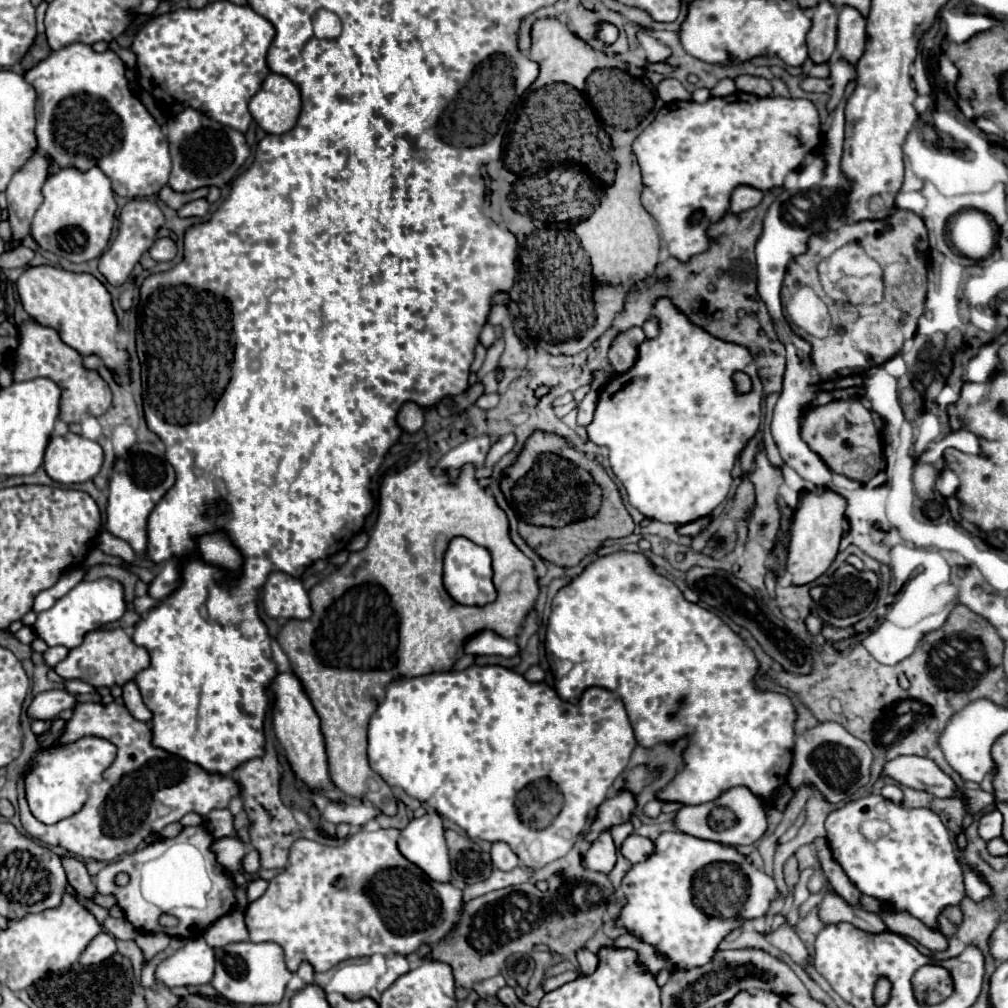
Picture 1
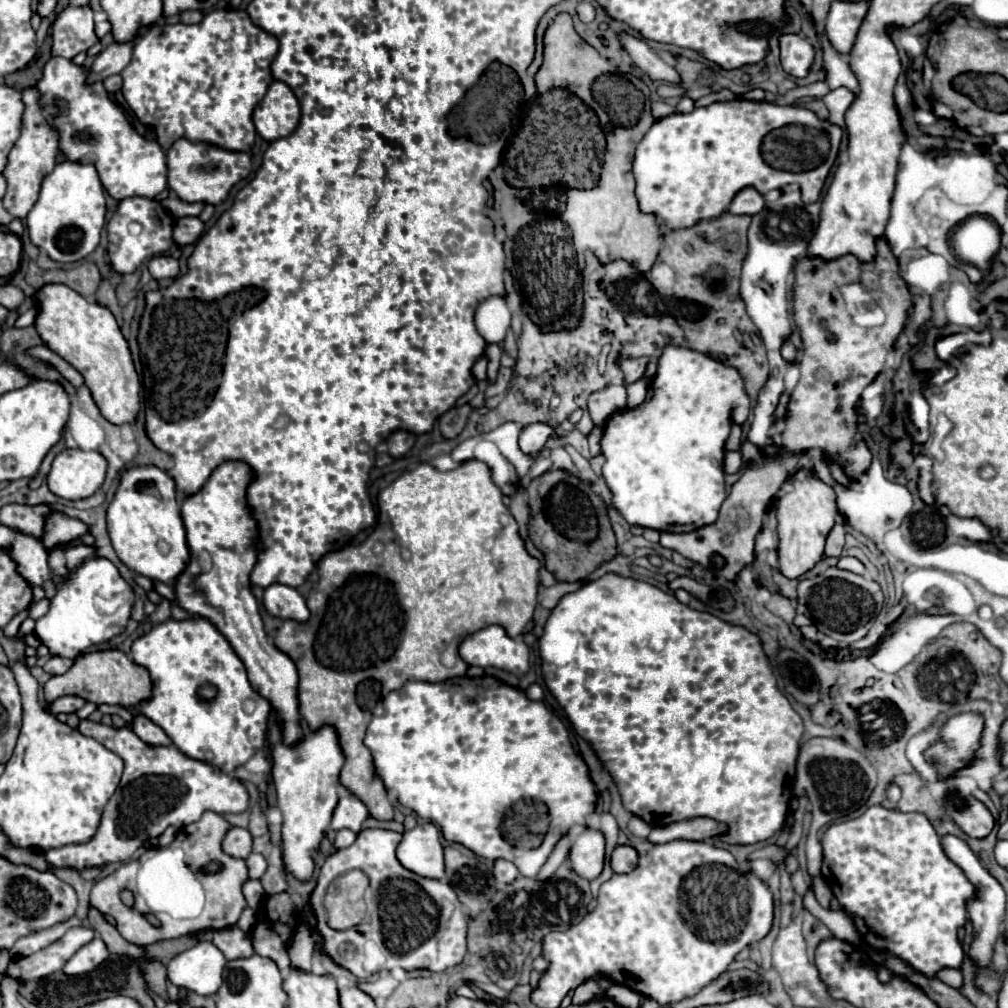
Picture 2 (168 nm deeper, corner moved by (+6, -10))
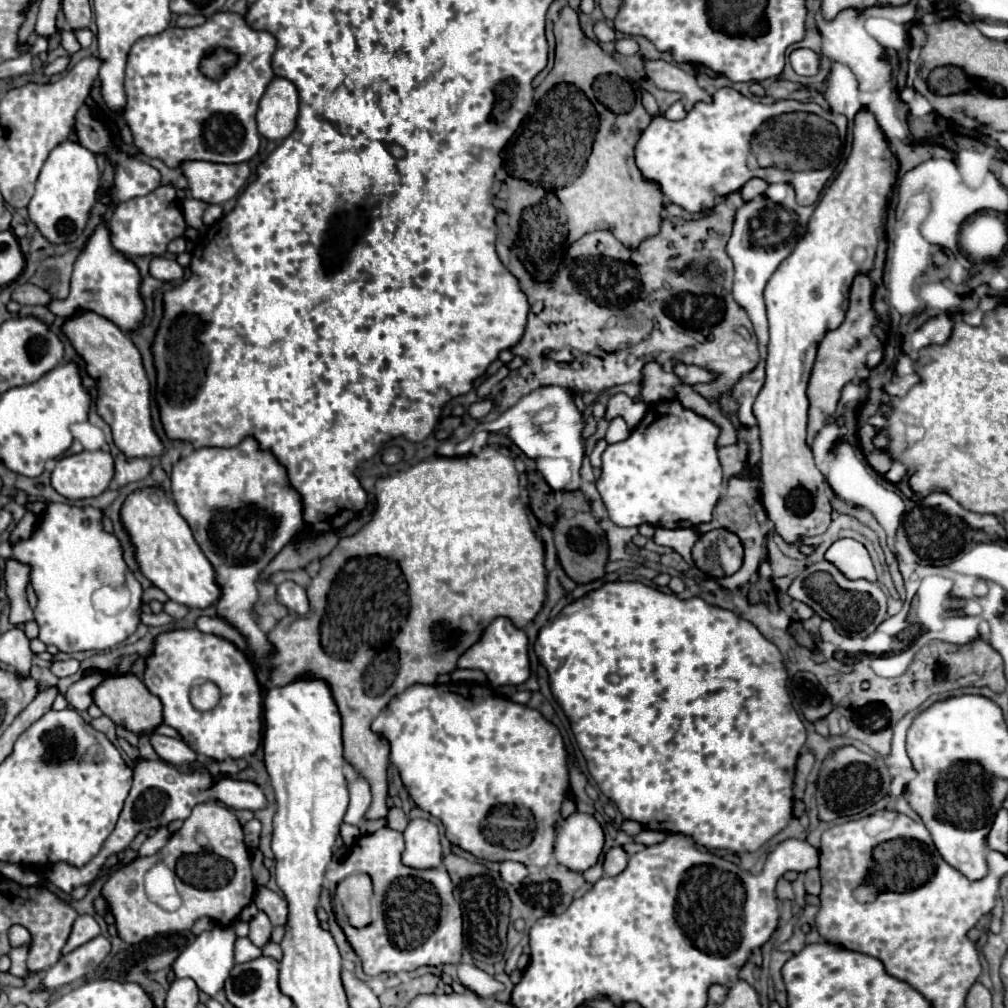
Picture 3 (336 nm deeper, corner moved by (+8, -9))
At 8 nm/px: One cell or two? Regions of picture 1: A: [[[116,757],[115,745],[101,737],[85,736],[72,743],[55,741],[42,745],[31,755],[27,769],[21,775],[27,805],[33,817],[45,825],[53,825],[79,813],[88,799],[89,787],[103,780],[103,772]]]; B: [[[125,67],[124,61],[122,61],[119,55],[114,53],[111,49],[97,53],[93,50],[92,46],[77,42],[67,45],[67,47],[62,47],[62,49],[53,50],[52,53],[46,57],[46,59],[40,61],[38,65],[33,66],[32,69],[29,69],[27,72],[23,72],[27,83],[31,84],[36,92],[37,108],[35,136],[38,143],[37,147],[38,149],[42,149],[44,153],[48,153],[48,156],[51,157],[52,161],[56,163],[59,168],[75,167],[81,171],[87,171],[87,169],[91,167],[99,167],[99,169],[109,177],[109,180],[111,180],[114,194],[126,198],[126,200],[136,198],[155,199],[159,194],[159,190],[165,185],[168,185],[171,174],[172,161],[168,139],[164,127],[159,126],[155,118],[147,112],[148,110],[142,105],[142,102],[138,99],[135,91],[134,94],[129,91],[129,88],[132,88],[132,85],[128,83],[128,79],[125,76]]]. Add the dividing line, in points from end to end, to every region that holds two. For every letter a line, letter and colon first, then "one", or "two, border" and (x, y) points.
A: one
B: one

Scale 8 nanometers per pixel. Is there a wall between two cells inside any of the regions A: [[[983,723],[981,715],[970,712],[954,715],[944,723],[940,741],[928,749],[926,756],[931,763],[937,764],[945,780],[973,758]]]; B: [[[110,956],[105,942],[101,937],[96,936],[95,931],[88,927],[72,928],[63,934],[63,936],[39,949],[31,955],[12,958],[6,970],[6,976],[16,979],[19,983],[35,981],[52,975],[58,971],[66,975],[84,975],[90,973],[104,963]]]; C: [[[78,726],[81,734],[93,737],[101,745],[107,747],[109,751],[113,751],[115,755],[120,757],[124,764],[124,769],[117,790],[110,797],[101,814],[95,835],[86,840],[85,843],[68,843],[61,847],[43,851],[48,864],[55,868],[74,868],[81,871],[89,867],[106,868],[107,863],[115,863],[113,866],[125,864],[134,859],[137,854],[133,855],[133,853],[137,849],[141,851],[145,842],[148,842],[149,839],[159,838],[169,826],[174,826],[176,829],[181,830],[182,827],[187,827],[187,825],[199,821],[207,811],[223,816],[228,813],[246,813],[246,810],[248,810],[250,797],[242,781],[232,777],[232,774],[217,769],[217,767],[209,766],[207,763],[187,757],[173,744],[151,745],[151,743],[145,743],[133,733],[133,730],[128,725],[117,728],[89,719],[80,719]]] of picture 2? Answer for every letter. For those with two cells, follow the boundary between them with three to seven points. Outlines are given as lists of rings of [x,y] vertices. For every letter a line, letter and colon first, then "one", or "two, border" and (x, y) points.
A: one
B: two, border (96, 936), (87, 942), (62, 967), (62, 970)
C: one

